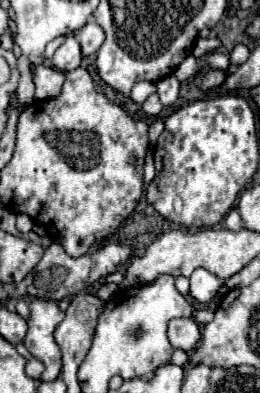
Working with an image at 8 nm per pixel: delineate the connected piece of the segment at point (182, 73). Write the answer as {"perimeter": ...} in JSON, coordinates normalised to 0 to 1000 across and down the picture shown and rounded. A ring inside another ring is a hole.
{"perimeter":[[[723,140],[723,145],[700,155],[700,165],[669,181],[669,191],[677,191],[692,206],[731,201],[746,186],[754,186],[754,150],[746,150],[746,140]]]}

